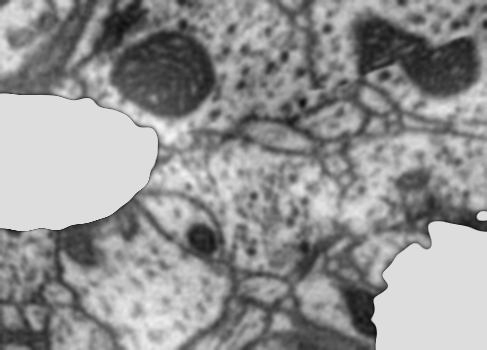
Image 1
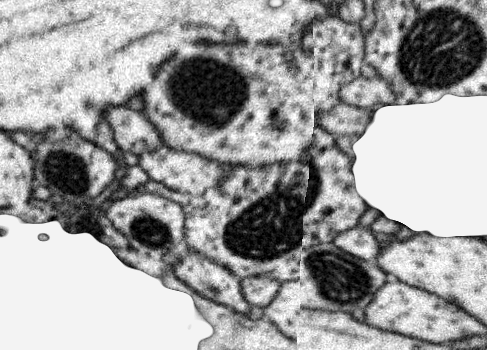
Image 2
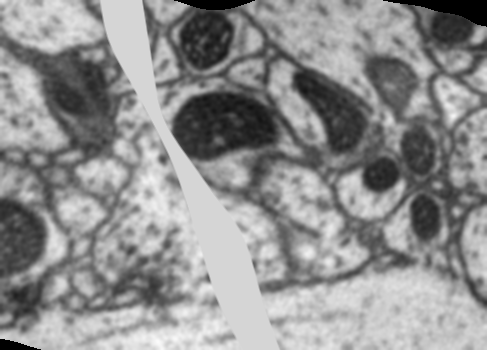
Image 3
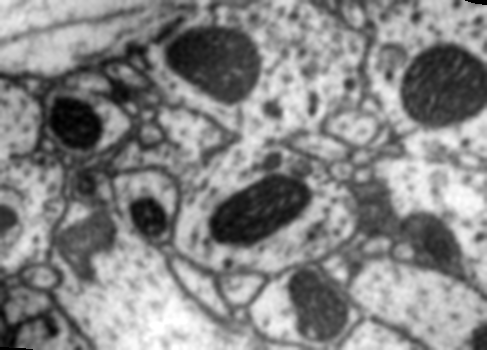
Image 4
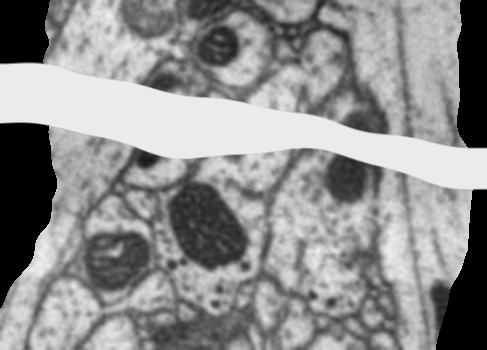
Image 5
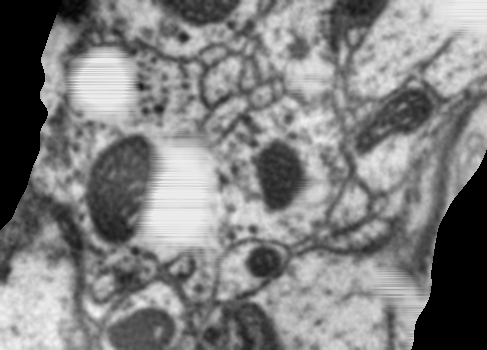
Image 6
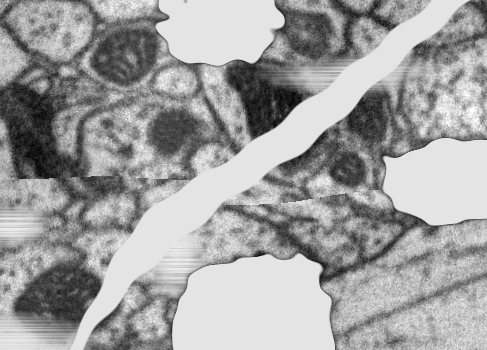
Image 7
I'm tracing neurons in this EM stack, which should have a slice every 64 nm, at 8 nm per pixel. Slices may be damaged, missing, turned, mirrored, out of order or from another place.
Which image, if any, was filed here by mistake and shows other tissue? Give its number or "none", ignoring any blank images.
none

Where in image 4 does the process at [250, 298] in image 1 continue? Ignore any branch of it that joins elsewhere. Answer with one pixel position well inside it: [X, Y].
[238, 290]

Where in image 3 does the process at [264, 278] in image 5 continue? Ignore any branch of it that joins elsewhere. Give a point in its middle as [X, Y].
[106, 174]

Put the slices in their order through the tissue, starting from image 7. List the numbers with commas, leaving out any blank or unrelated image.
7, 3, 5, 2, 4, 6, 1

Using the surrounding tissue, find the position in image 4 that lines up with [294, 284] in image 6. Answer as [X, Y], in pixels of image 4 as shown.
[140, 261]

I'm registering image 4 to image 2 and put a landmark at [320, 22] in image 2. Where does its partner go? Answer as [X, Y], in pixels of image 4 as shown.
[327, 31]

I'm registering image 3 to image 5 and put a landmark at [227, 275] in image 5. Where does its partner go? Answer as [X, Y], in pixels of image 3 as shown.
[152, 137]

